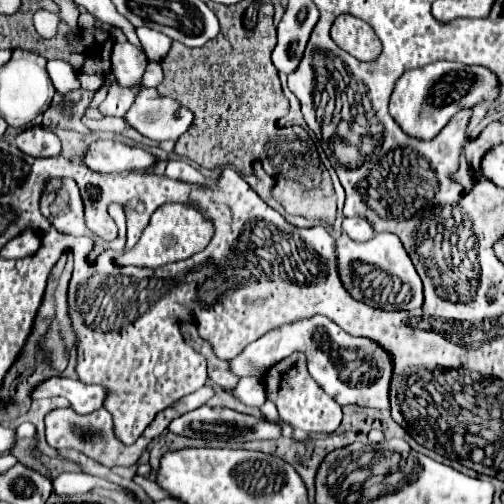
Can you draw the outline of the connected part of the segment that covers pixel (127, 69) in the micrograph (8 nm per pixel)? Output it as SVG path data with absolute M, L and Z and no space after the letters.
M130 42L114 46L114 74L122 86L136 86L144 74L146 64L148 60L138 46Z

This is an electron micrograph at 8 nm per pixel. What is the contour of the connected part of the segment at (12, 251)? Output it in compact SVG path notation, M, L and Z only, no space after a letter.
M24 232L18 238L14 238L14 242L10 240L4 248L2 248L2 256L4 258L24 258L30 256L38 250L38 236L32 232Z

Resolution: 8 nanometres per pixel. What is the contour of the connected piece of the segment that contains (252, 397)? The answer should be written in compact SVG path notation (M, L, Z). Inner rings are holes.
M242 380L236 386L236 396L240 402L248 406L262 406L264 404L264 388L258 384L242 384Z

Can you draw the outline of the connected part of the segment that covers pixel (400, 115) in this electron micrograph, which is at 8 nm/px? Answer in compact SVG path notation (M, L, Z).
M432 62L400 76L390 96L390 116L408 136L432 140L462 108L470 108L480 100L494 100L498 96L498 86L498 78L482 66Z

